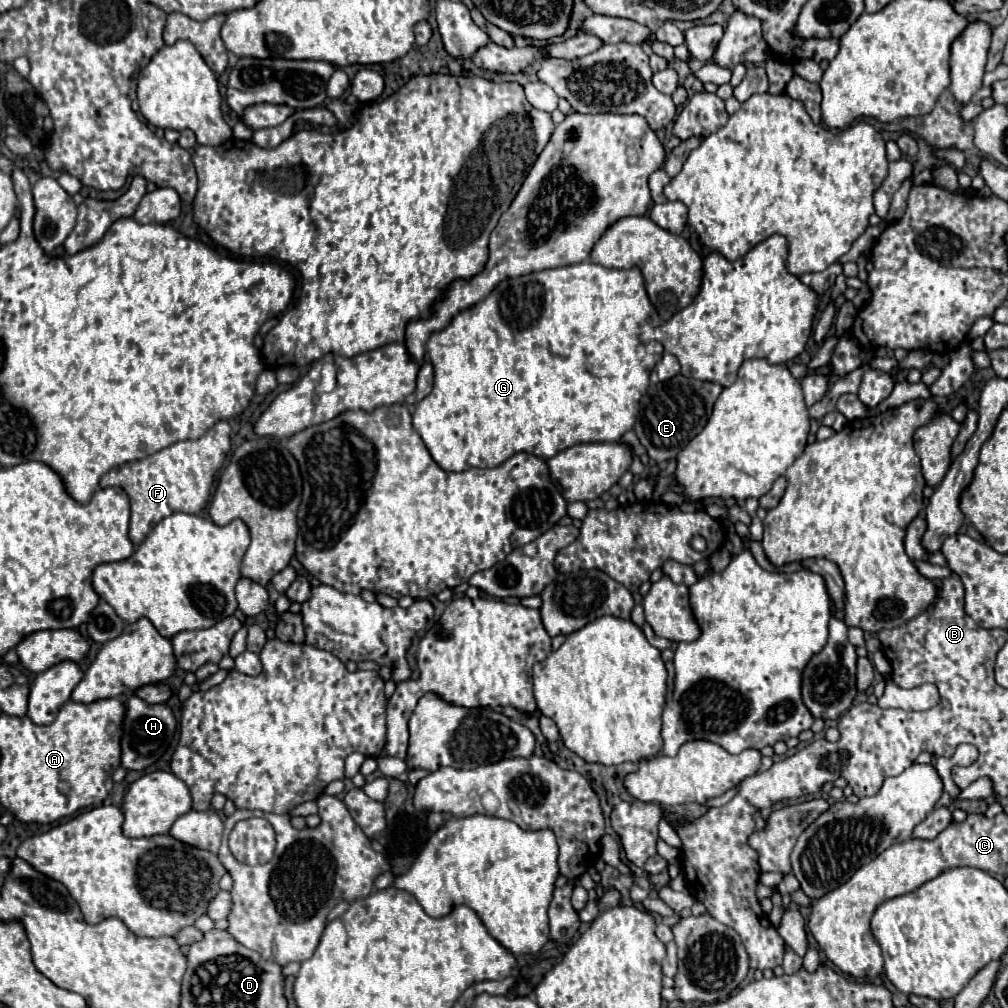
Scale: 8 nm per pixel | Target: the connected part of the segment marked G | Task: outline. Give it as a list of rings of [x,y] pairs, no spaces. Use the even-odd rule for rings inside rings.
[[[580,262],[572,266],[562,266],[562,268],[550,268],[542,272],[532,272],[520,278],[510,278],[500,282],[482,302],[474,304],[472,308],[460,312],[458,316],[452,318],[452,322],[440,330],[434,332],[428,338],[426,350],[430,354],[430,362],[434,366],[434,388],[432,392],[416,404],[416,410],[412,414],[412,424],[414,430],[422,436],[430,456],[434,462],[446,470],[446,472],[462,472],[468,468],[496,468],[502,462],[506,462],[510,456],[518,452],[528,452],[538,458],[552,458],[558,452],[582,444],[582,442],[620,442],[622,436],[632,430],[638,408],[640,408],[640,398],[648,390],[650,384],[650,372],[654,364],[662,358],[662,346],[658,342],[640,342],[640,332],[644,324],[648,326],[660,326],[660,316],[650,304],[644,288],[644,280],[638,268],[632,270],[610,270],[594,262]]]

